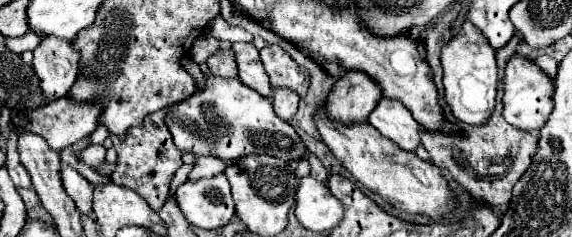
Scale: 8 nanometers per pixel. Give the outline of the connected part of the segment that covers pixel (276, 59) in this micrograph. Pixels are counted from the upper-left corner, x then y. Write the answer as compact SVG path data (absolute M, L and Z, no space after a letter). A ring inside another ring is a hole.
M265 46L259 50L261 62L265 66L265 72L271 78L271 90L279 88L289 88L297 92L301 98L307 94L309 88L309 72L295 64L291 56L281 48L281 46Z

